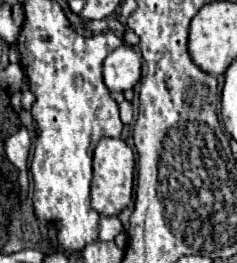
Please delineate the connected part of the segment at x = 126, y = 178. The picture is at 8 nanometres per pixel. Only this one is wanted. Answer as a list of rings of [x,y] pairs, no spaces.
[[[100,139],[94,151],[94,179],[92,179],[92,209],[102,215],[120,215],[122,209],[132,201],[132,181],[134,181],[134,153],[122,139]]]

